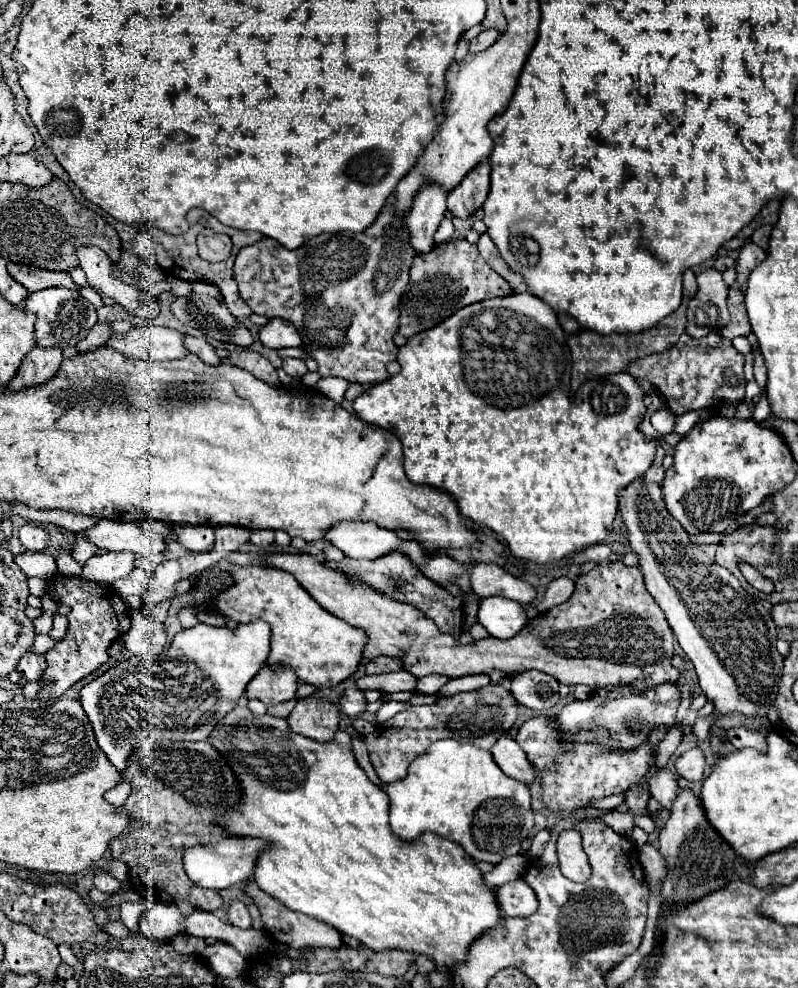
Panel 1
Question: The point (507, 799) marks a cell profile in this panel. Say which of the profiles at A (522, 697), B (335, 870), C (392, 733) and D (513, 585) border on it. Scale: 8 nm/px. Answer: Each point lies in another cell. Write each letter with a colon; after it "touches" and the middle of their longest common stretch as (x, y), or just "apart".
A: apart
B: touches (421, 833)
C: touches (432, 744)
D: apart

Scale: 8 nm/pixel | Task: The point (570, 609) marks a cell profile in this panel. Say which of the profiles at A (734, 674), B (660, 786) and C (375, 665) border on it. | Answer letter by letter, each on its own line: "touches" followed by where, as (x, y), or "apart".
A: touches (656, 603)
B: apart
C: touches (387, 656)

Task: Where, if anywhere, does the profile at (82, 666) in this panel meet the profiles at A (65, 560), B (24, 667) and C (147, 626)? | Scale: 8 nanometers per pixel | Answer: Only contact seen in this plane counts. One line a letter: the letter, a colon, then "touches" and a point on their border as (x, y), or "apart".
A: touches (68, 575)
B: touches (45, 667)
C: touches (129, 629)

